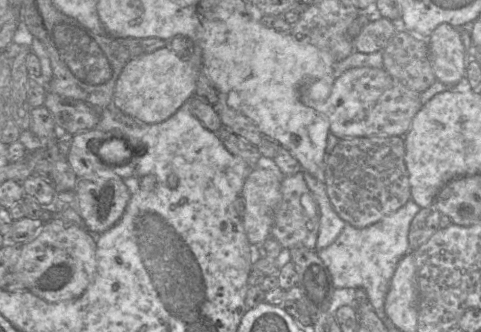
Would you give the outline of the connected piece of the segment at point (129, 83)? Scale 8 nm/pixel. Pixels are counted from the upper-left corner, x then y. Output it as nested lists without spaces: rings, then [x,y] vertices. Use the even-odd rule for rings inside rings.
[[[170,42],[163,48],[131,58],[122,69],[114,90],[113,103],[124,114],[147,123],[161,123],[175,114],[192,96],[195,95],[196,82],[202,68],[202,55],[183,60],[170,48]]]

